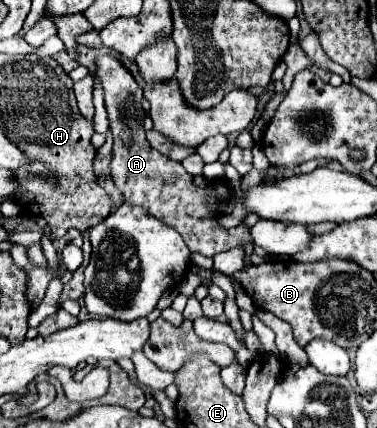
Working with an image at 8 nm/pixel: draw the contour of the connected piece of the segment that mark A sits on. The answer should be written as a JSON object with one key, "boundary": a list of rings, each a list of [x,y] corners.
{"boundary":[[[112,55],[96,59],[96,71],[104,83],[106,111],[110,119],[110,131],[114,137],[114,149],[110,161],[112,181],[118,189],[122,189],[124,201],[132,205],[146,205],[156,219],[160,219],[162,223],[173,227],[181,234],[191,252],[202,253],[206,257],[214,257],[216,253],[252,243],[250,227],[246,227],[244,223],[230,229],[224,229],[220,225],[218,221],[220,203],[216,201],[214,205],[210,205],[212,203],[210,193],[214,193],[212,185],[206,187],[206,207],[204,207],[204,189],[192,183],[192,175],[186,173],[182,163],[172,161],[150,147],[146,131],[142,127],[146,117],[142,109],[144,91],[136,83],[134,75]]]}

